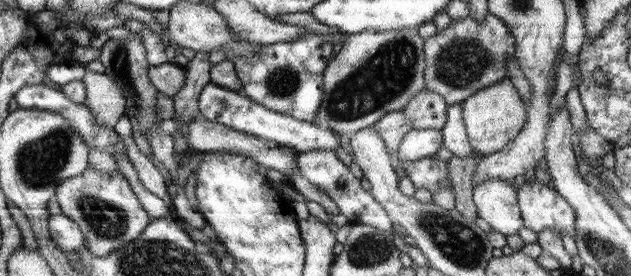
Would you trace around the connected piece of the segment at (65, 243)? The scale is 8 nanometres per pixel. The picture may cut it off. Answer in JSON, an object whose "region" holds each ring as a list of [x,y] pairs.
{"region":[[[65,214],[50,215],[48,230],[52,241],[64,253],[77,249],[84,250],[86,246],[85,236],[83,236],[81,228]]]}

